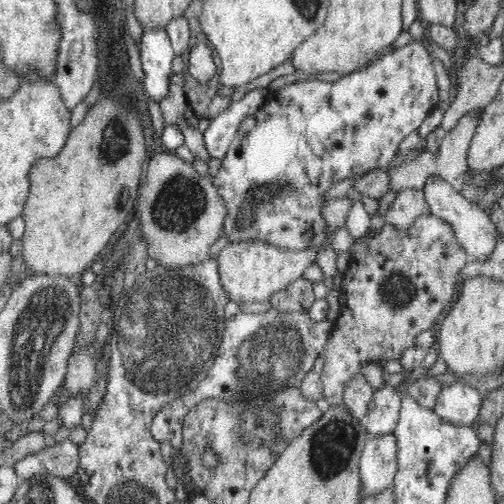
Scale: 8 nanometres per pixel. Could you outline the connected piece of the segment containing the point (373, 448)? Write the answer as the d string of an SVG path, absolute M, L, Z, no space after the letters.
M394 432L372 436L366 440L360 459L360 477L363 478L362 498L393 484L398 464L398 437Z

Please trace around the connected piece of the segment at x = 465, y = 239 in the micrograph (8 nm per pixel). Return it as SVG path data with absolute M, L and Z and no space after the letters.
M437 175L427 178L422 191L430 205L430 213L442 217L454 227L456 240L467 254L470 254L471 260L479 261L481 257L490 256L494 252L498 242L497 228L486 210L482 211L476 202L468 201L462 193L456 192L448 181Z

